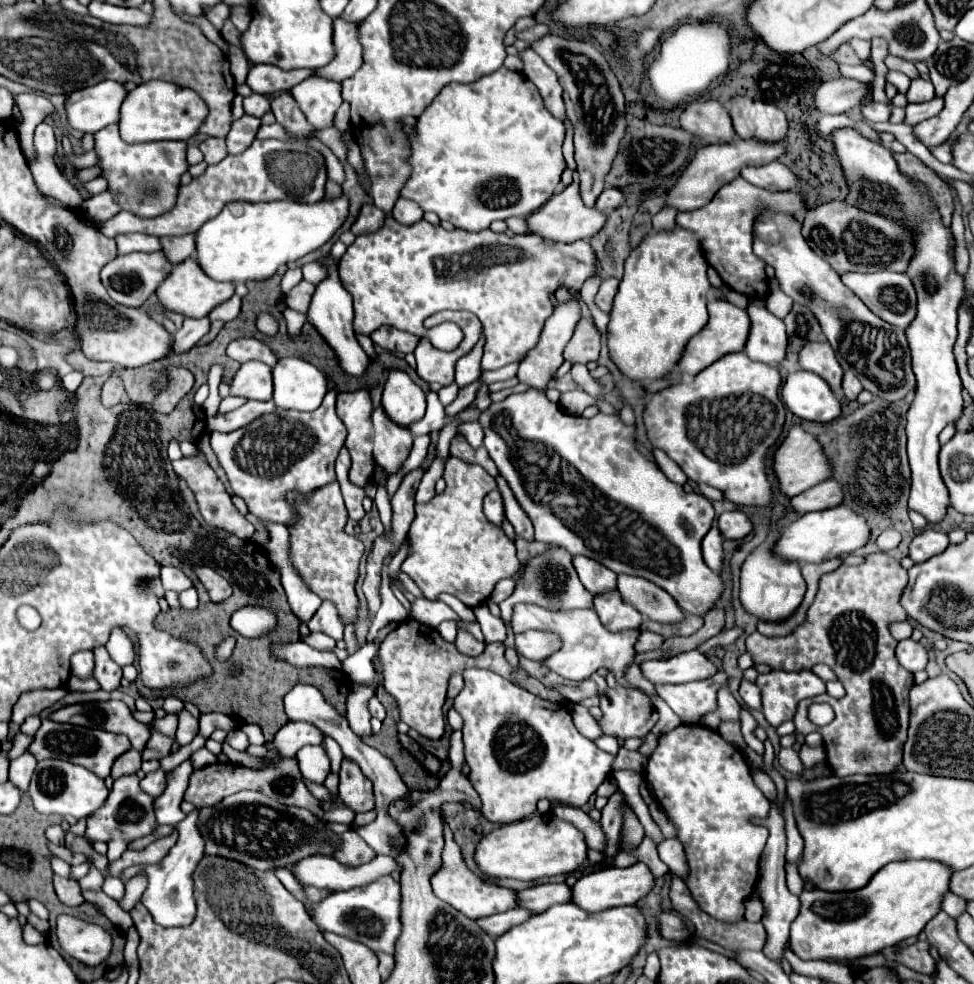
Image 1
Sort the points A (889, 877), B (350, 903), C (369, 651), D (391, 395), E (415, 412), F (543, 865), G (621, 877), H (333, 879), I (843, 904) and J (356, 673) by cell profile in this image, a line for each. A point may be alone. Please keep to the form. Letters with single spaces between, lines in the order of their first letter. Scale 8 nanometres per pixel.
A I
B
C J
D E
F
G
H

